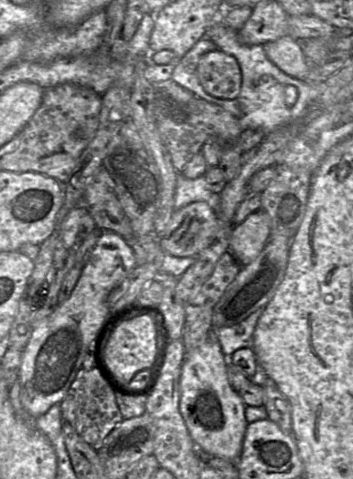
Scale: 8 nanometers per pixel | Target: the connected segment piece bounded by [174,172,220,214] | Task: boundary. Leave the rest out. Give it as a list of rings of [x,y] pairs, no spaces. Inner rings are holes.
[[[177,172],[174,212],[193,202],[206,202],[218,214],[220,194],[210,190],[204,175],[196,179],[188,179],[180,172]]]

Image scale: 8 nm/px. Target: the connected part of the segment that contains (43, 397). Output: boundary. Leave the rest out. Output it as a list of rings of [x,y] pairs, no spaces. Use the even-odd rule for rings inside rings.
[[[102,230],[70,297],[34,328],[19,370],[20,401],[37,418],[66,396],[109,310],[109,295],[137,265],[132,248],[117,233]]]

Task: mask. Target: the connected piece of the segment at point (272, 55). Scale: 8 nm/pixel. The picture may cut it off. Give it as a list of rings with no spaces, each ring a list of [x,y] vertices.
[[[287,35],[263,46],[269,60],[282,71],[297,79],[309,79],[309,65],[298,40]]]

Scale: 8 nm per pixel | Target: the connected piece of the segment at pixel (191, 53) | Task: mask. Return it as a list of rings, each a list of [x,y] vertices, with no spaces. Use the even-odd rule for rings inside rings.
[[[206,37],[199,39],[175,65],[171,79],[191,91],[196,97],[206,100],[207,93],[199,82],[196,69],[200,57],[215,49],[217,49],[217,46],[210,39]]]

